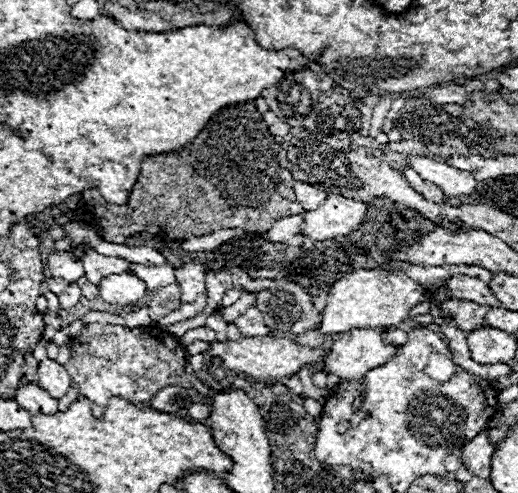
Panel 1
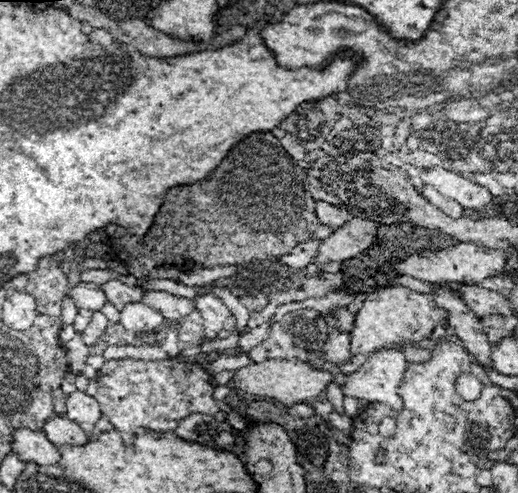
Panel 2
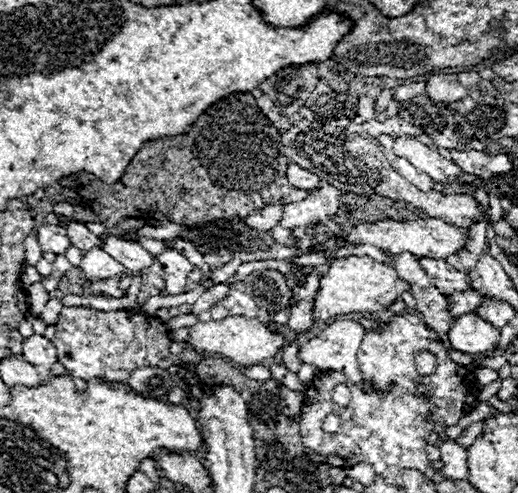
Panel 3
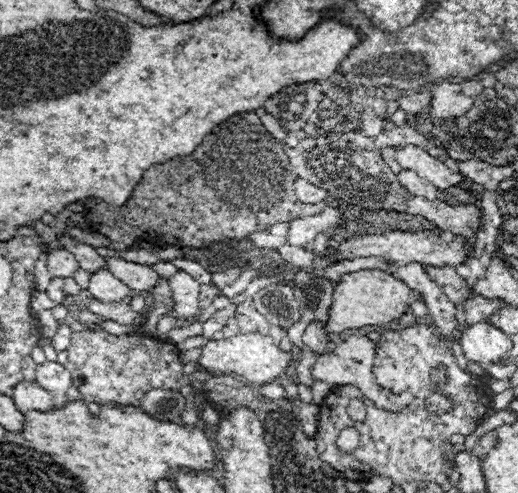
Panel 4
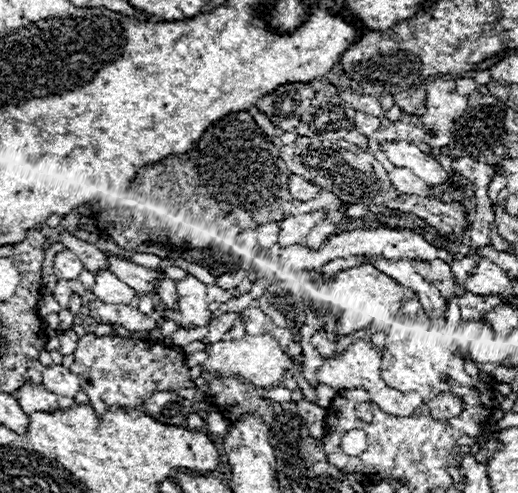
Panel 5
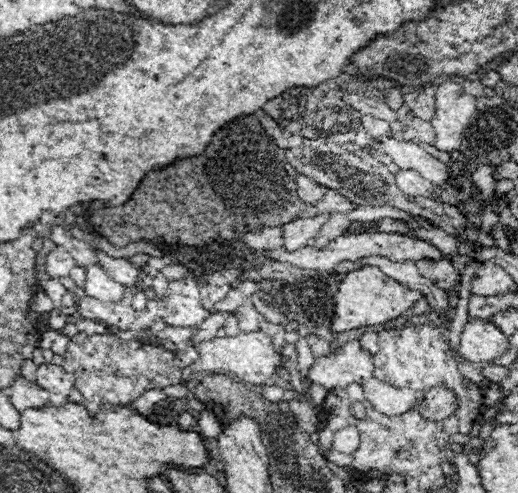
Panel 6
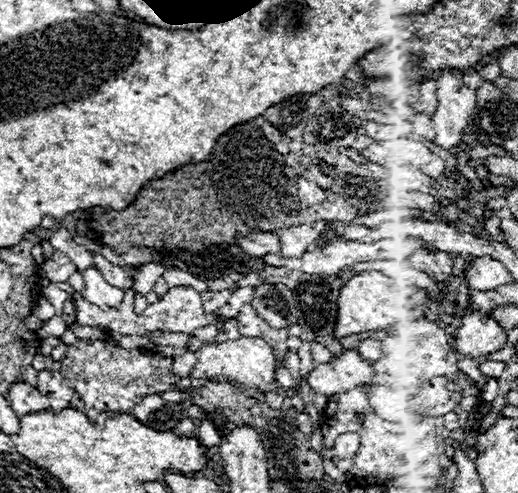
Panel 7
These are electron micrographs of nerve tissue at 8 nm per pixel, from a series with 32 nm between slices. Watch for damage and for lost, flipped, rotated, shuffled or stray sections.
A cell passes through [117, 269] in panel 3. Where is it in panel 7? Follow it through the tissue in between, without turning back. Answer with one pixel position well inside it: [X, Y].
[98, 290]

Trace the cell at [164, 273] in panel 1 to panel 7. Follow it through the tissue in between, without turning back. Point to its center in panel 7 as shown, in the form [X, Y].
[123, 277]

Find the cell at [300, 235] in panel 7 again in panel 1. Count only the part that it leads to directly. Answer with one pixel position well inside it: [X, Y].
[340, 216]

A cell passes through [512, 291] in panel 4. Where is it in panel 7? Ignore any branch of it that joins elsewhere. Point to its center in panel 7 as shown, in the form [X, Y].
[487, 274]

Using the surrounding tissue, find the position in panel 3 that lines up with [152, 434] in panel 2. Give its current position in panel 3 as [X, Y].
[106, 382]

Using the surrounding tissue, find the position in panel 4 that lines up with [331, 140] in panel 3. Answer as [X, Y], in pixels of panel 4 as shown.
[336, 154]

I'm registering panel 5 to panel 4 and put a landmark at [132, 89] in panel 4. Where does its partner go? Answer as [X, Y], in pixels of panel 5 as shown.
[125, 87]

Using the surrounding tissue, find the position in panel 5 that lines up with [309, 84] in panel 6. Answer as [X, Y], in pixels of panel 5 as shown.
[302, 82]

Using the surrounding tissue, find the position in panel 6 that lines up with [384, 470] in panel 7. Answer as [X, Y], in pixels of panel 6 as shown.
[382, 465]

